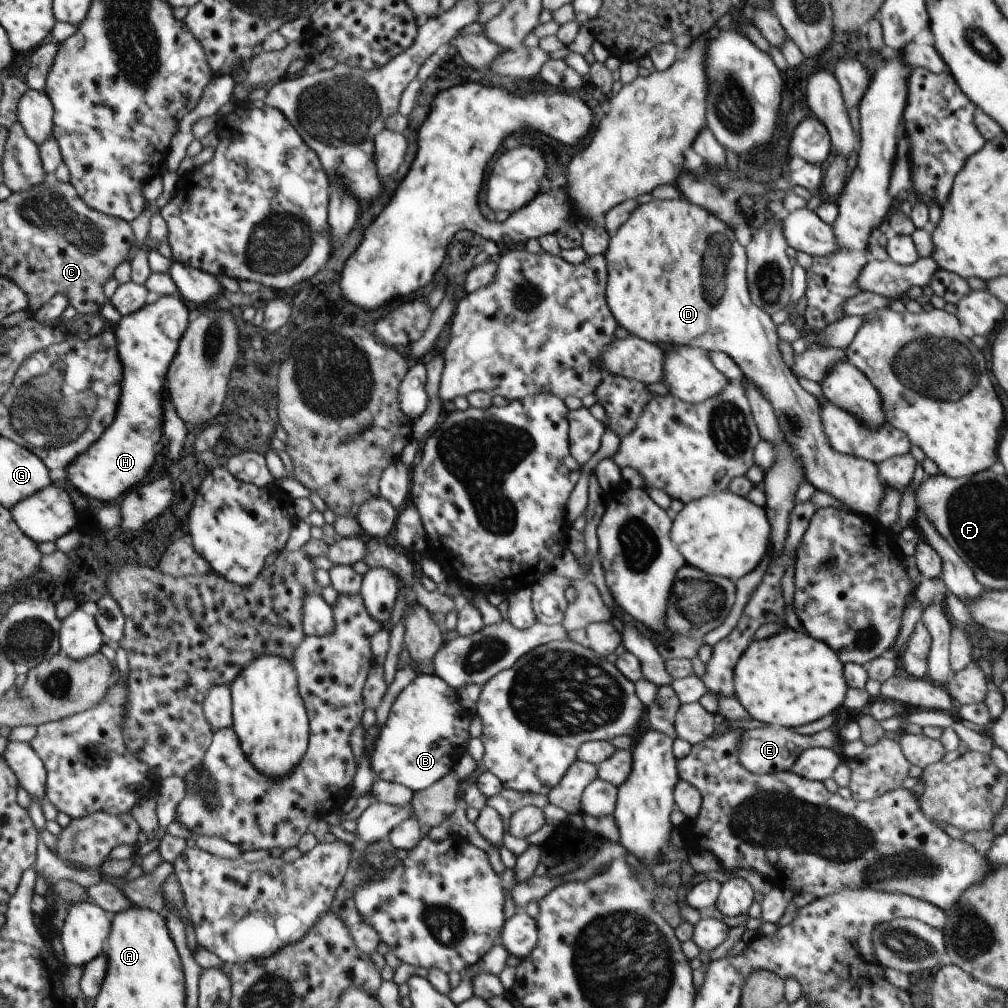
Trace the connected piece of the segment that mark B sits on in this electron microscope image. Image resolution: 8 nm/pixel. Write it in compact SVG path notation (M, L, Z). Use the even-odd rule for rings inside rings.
M418 674L392 703L371 758L376 780L396 782L413 790L424 790L444 778L458 757L467 750L472 714L462 708L457 689L439 676Z

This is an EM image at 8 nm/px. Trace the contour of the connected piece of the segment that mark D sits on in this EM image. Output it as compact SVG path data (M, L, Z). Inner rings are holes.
M684 197L654 199L648 204L639 205L628 221L609 238L604 258L608 268L606 300L619 326L626 328L630 335L663 347L691 346L702 348L707 353L714 351L728 354L744 376L752 380L762 396L772 404L786 441L799 456L806 479L816 490L841 500L844 509L867 517L878 514L880 500L884 498L884 482L880 479L876 465L870 460L840 454L830 448L817 398L798 383L797 377L784 362L778 348L777 327L771 315L752 302L748 292L747 254L745 248L736 242L732 227L724 224L714 213L710 214L707 209L694 205Z

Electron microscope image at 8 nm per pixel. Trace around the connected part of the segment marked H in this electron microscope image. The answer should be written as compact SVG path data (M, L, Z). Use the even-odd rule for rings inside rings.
M172 295L159 296L153 303L123 316L112 329L116 335L120 360L123 361L120 404L116 422L107 428L91 447L76 456L66 468L67 479L83 496L102 502L114 502L138 486L154 464L156 446L162 440L162 402L169 396L164 390L166 374L178 354L190 314L186 302Z

